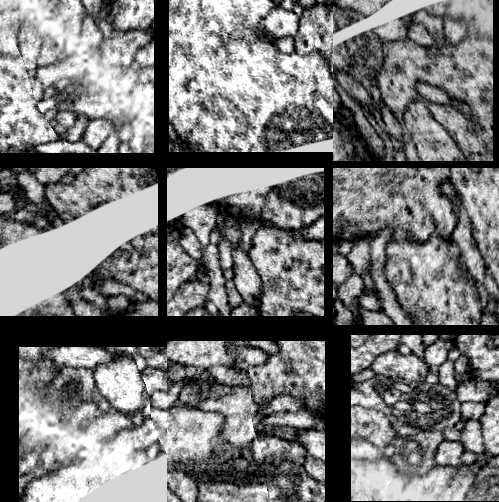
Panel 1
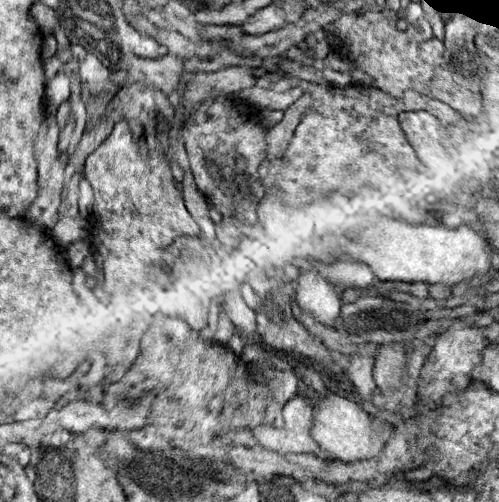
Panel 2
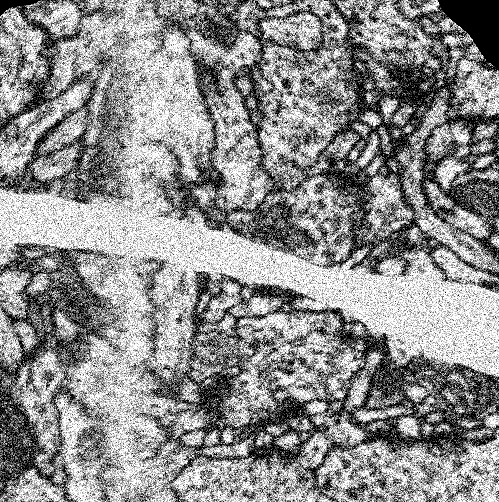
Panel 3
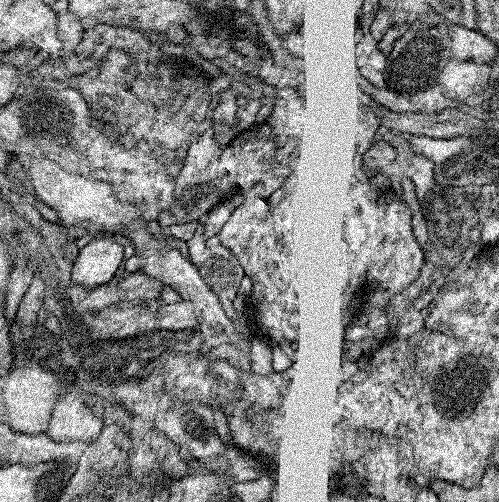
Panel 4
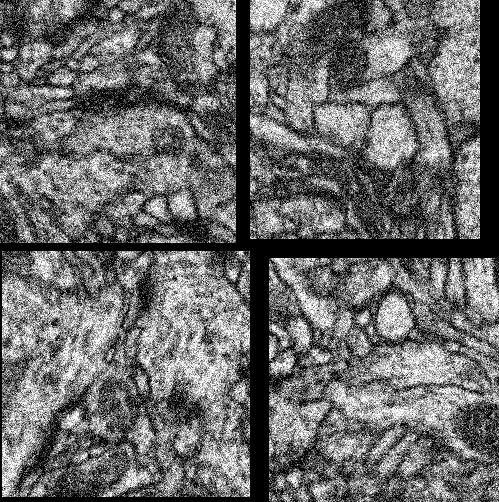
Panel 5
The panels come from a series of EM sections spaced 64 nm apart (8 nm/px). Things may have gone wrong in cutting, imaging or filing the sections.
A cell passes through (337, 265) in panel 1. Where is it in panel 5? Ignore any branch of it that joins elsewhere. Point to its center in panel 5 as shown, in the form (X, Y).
(266, 220)

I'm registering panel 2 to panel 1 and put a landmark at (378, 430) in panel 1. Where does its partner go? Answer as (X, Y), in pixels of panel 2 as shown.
(132, 2)

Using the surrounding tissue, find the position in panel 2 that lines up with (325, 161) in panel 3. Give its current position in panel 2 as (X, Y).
(282, 129)

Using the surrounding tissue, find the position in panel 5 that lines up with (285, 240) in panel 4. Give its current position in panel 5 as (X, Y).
(189, 313)

